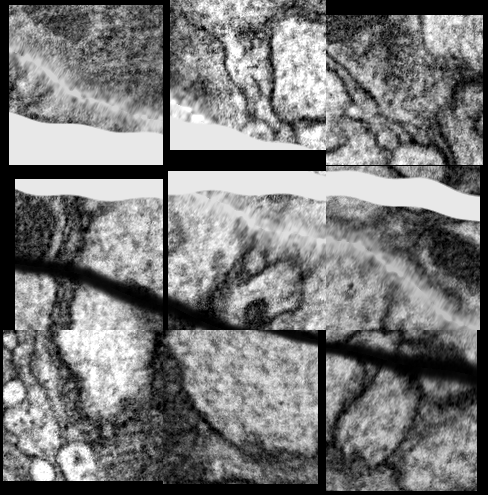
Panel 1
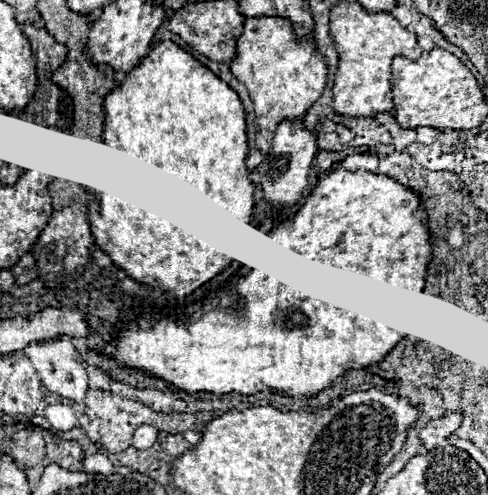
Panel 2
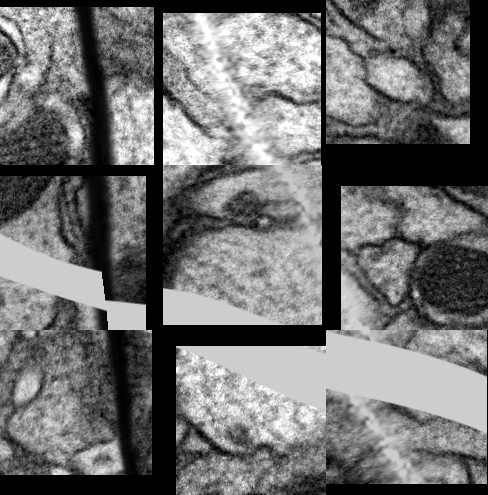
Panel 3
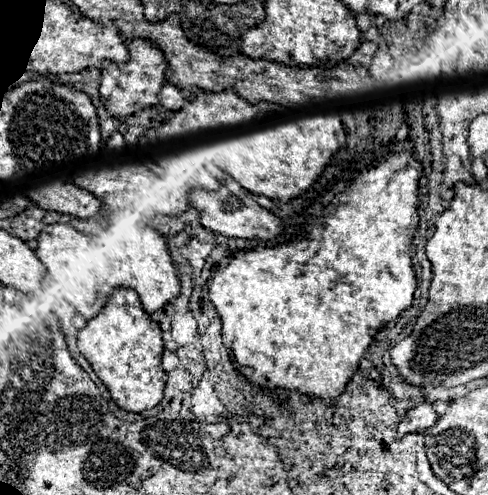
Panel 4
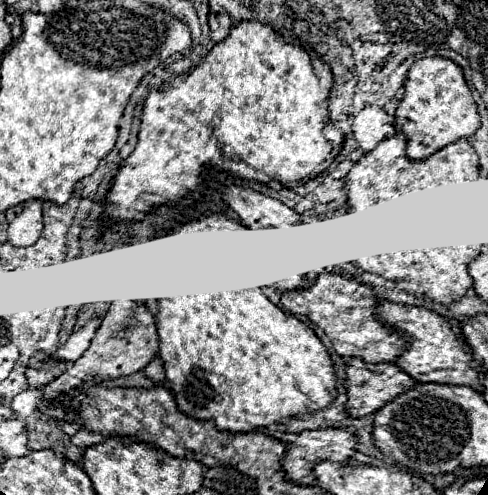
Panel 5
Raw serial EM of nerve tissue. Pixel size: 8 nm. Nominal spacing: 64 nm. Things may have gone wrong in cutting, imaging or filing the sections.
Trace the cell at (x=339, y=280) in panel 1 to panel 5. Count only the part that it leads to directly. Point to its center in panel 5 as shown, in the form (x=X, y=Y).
(x=341, y=308)

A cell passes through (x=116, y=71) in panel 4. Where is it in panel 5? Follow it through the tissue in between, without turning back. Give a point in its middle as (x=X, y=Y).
(x=310, y=446)

